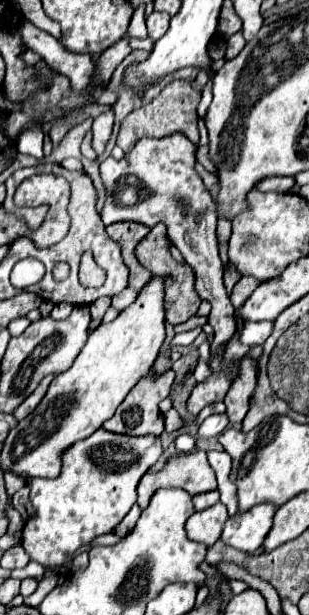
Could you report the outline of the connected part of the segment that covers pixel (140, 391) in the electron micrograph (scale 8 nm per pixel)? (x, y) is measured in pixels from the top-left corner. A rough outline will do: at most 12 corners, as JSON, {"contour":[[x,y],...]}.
{"contour":[[173,371],[143,377],[103,423],[119,435],[163,433],[159,401]]}

